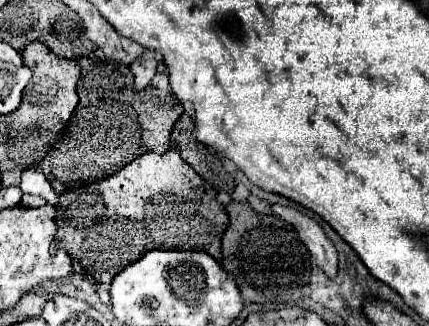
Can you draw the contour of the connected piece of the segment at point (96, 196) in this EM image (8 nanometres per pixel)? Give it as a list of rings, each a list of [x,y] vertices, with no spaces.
[[[171,146],[171,150],[159,154],[149,150],[139,158],[131,160],[127,166],[111,174],[111,178],[95,180],[87,186],[79,186],[75,190],[67,190],[59,194],[57,204],[57,234],[55,242],[67,250],[67,254],[81,264],[87,276],[93,276],[101,286],[109,286],[111,278],[119,274],[131,262],[137,262],[149,250],[203,250],[213,258],[221,260],[221,236],[227,228],[227,212],[223,204],[217,202],[217,192],[181,158],[179,150]]]

